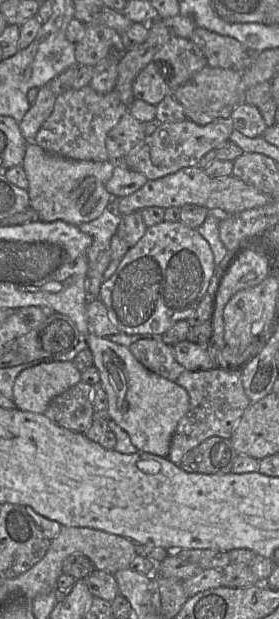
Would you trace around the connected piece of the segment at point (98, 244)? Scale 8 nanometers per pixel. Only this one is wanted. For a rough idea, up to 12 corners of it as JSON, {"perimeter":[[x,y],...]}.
{"perimeter":[[105,209],[97,219],[77,225],[92,237],[88,267],[110,249],[121,216]]}

